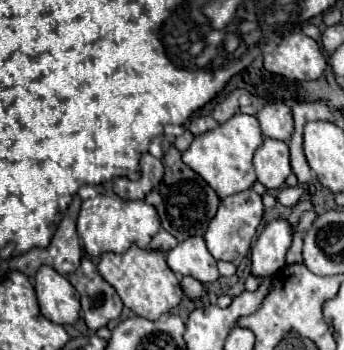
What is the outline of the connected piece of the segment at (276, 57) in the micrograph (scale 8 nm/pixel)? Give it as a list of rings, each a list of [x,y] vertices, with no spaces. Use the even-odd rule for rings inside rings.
[[[303,32],[285,36],[275,46],[275,50],[265,56],[265,68],[269,72],[279,74],[279,76],[285,76],[289,80],[317,80],[325,72],[325,66],[327,66],[327,62],[325,62],[325,56],[323,56],[319,44],[313,38],[305,36]]]

